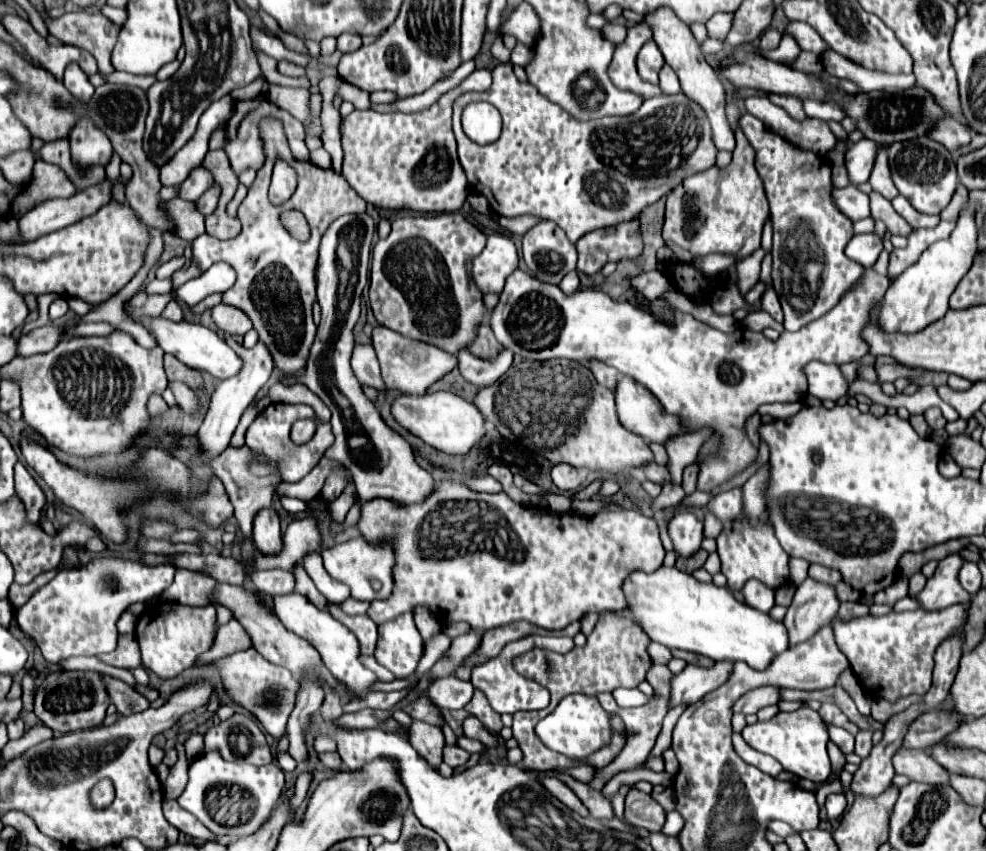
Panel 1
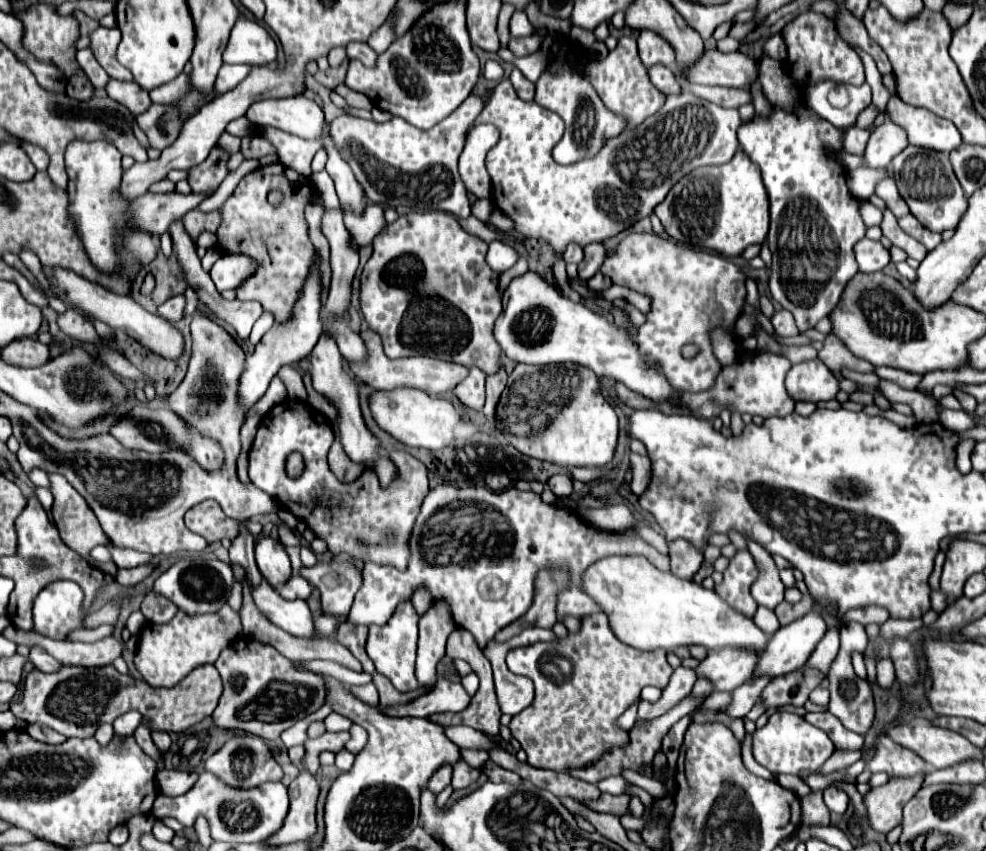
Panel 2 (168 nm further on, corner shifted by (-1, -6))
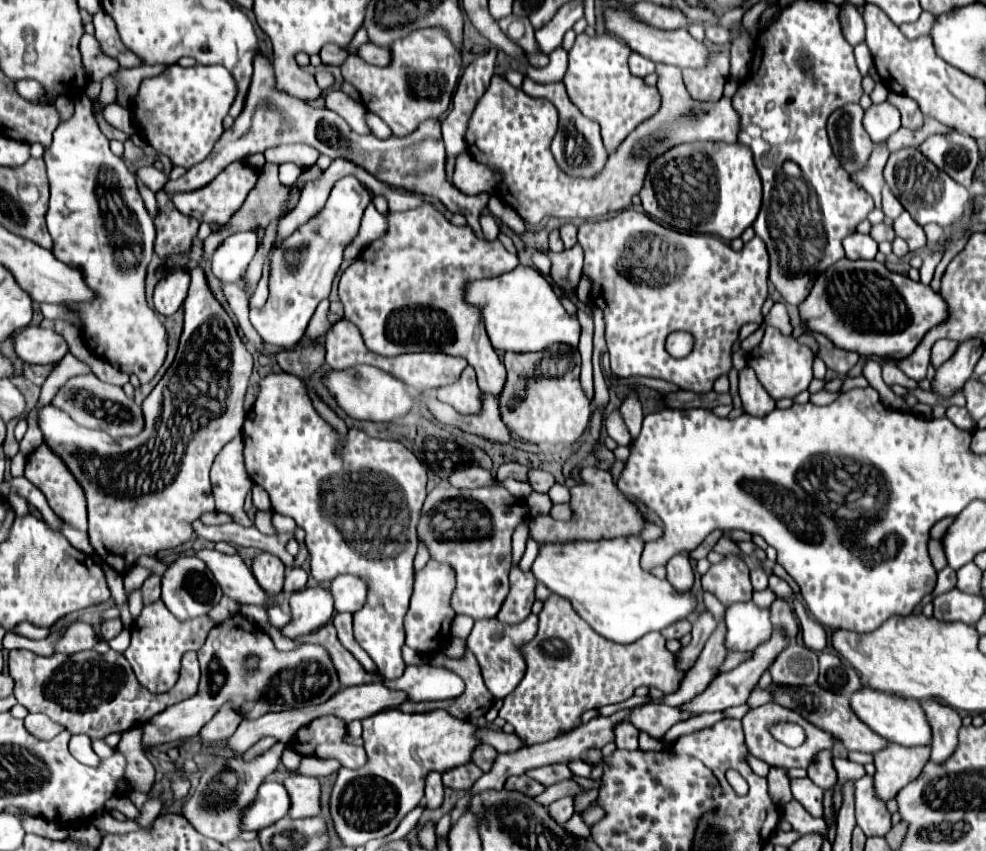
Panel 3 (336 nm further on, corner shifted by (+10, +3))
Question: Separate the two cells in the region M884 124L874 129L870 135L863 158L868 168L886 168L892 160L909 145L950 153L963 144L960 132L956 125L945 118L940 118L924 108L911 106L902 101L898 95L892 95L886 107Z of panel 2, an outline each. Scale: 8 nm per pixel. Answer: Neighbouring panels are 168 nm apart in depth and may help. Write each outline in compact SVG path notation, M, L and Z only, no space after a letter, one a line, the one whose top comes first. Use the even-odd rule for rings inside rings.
M892 95L885 113L905 130L909 145L950 153L963 144L955 124L924 108L906 104L898 95Z
M886 116L884 124L875 128L870 135L863 158L868 168L886 168L908 146L905 130Z

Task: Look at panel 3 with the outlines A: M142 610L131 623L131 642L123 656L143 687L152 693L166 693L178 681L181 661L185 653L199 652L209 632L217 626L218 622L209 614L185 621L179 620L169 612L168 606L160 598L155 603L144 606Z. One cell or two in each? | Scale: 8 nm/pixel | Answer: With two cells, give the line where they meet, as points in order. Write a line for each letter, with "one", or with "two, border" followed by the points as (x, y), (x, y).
A: one

